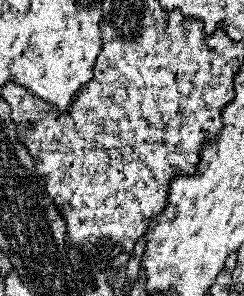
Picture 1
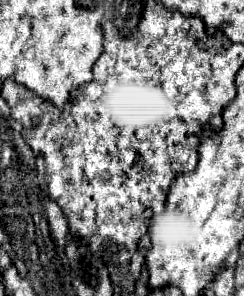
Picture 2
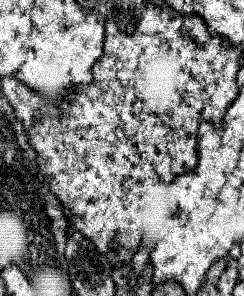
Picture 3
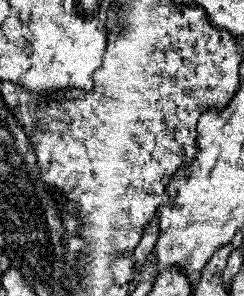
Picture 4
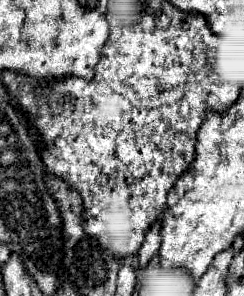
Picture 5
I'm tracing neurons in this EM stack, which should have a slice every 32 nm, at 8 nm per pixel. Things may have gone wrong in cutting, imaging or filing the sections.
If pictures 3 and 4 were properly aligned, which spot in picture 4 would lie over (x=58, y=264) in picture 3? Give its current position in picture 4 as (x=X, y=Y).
(x=58, y=272)

